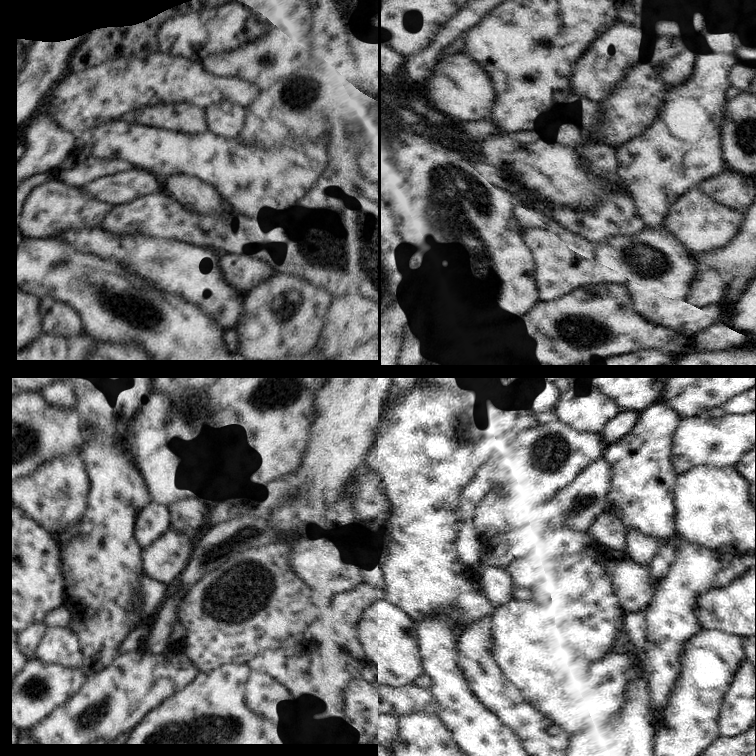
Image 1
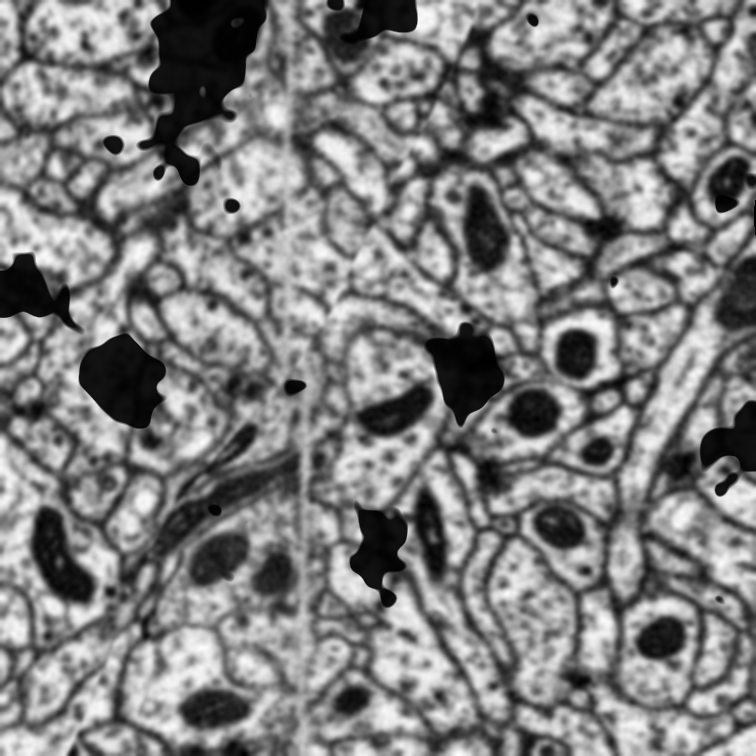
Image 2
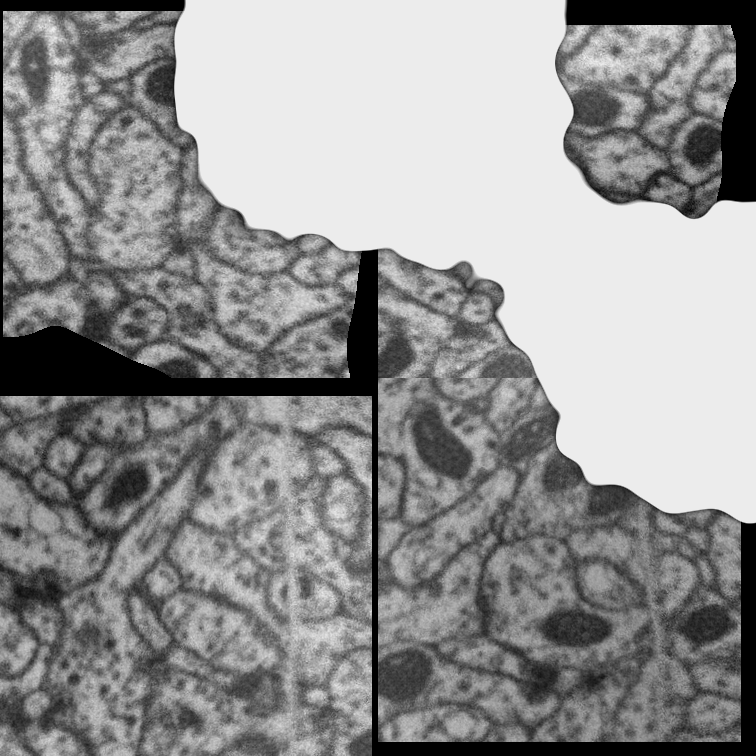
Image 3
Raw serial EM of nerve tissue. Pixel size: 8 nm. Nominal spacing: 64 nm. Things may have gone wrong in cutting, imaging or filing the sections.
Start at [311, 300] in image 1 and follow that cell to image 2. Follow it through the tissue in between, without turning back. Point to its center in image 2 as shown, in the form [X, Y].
[206, 325]

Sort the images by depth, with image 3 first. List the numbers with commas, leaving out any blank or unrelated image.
3, 2, 1

